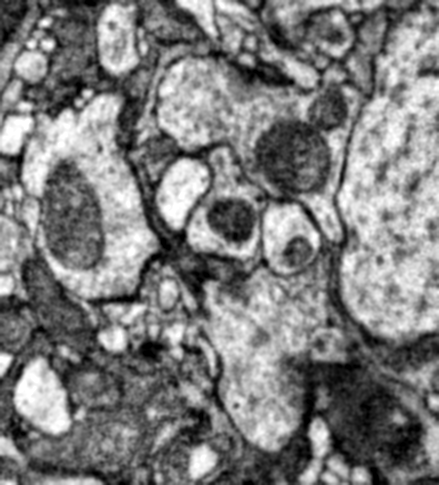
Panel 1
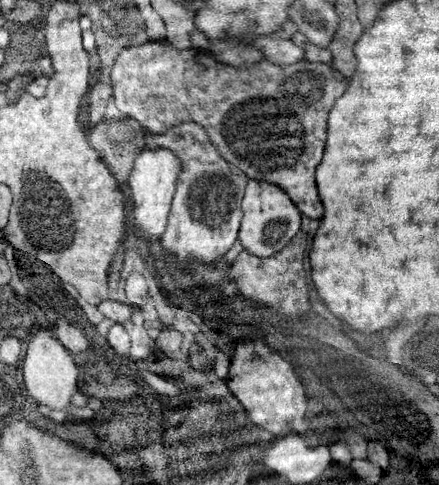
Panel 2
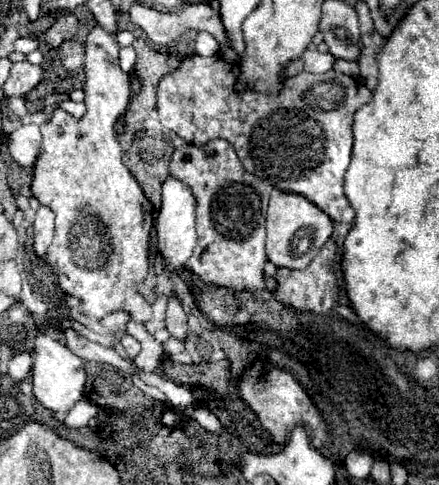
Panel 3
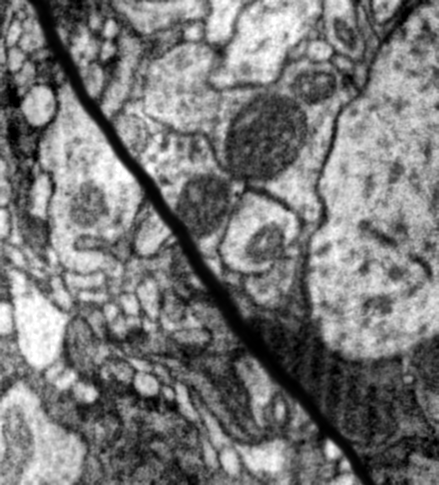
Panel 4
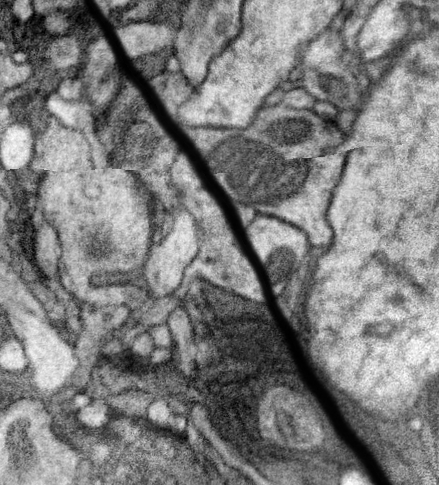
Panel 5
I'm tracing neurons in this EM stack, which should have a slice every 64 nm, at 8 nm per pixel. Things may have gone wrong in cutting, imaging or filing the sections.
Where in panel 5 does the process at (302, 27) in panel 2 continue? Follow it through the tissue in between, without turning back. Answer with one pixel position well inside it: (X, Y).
(325, 76)

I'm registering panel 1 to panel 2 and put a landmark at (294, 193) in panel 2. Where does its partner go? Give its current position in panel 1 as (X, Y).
(314, 213)

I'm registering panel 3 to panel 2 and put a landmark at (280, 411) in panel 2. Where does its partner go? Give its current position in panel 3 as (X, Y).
(288, 421)

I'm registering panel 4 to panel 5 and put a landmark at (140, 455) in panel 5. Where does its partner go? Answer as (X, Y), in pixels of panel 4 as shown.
(134, 426)

